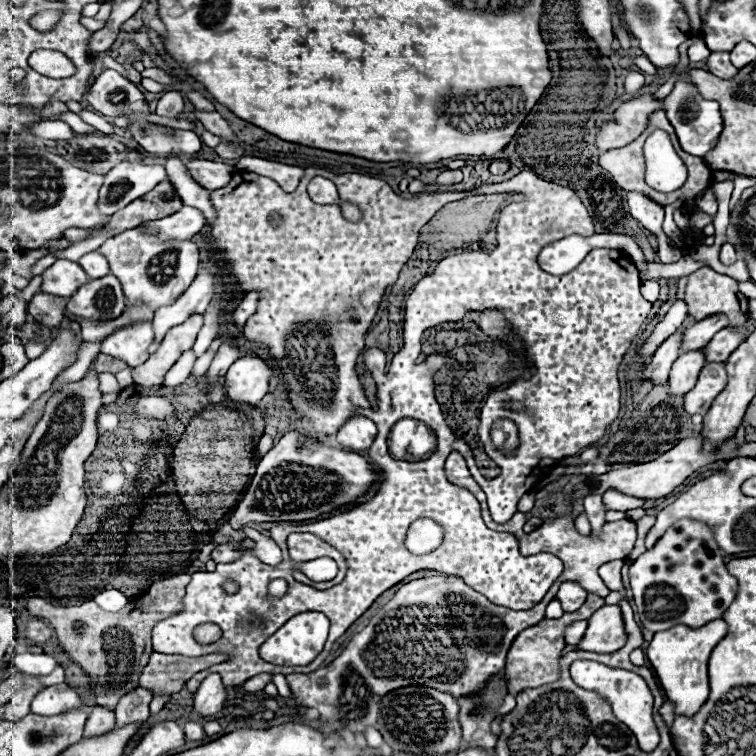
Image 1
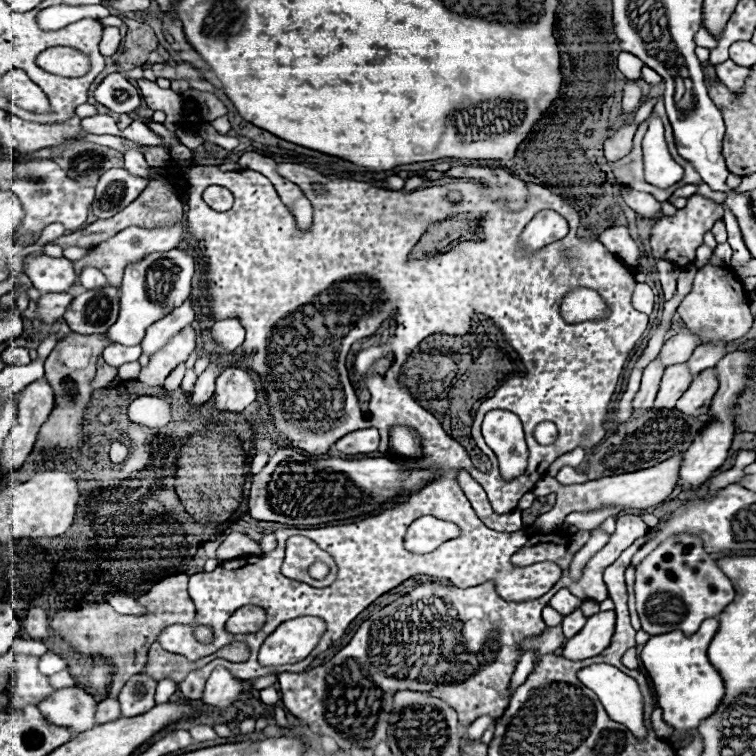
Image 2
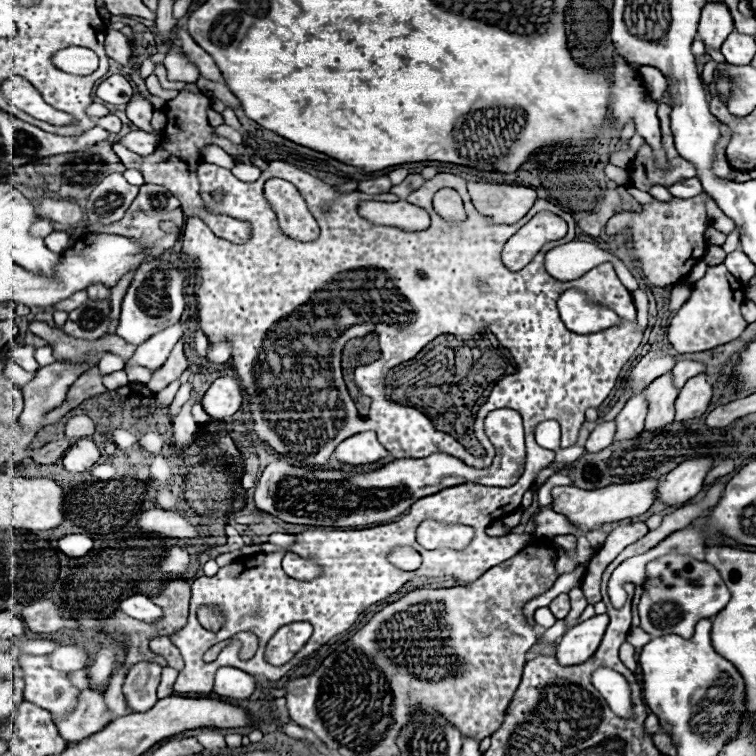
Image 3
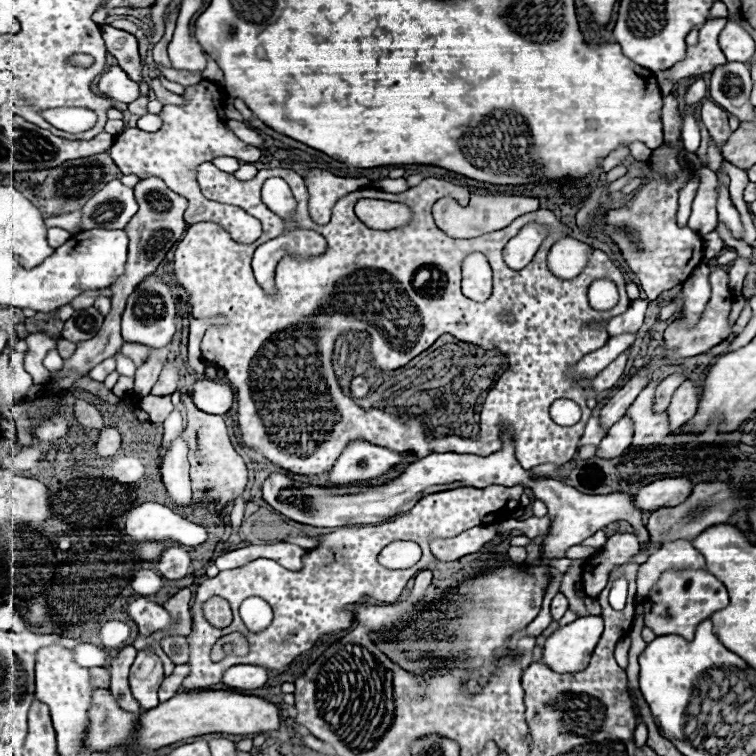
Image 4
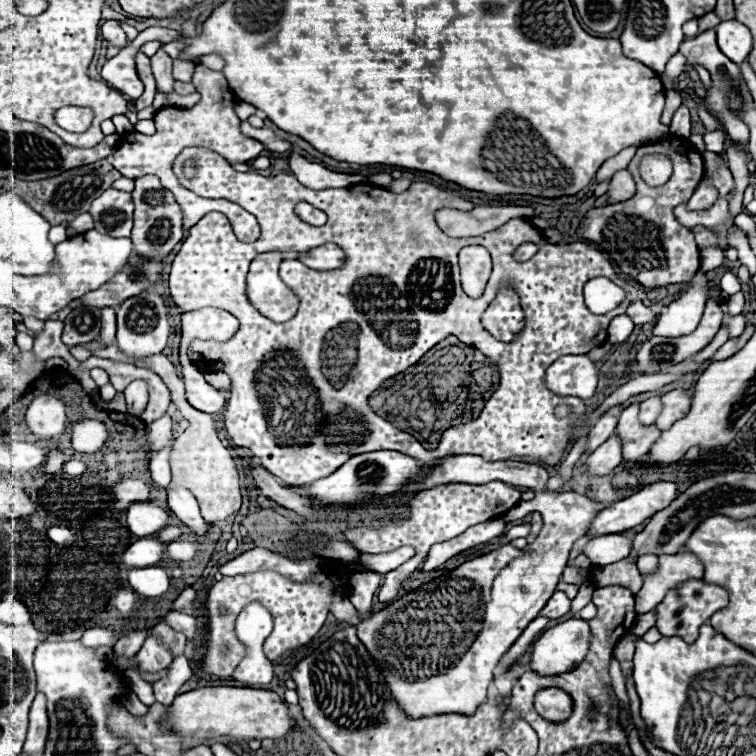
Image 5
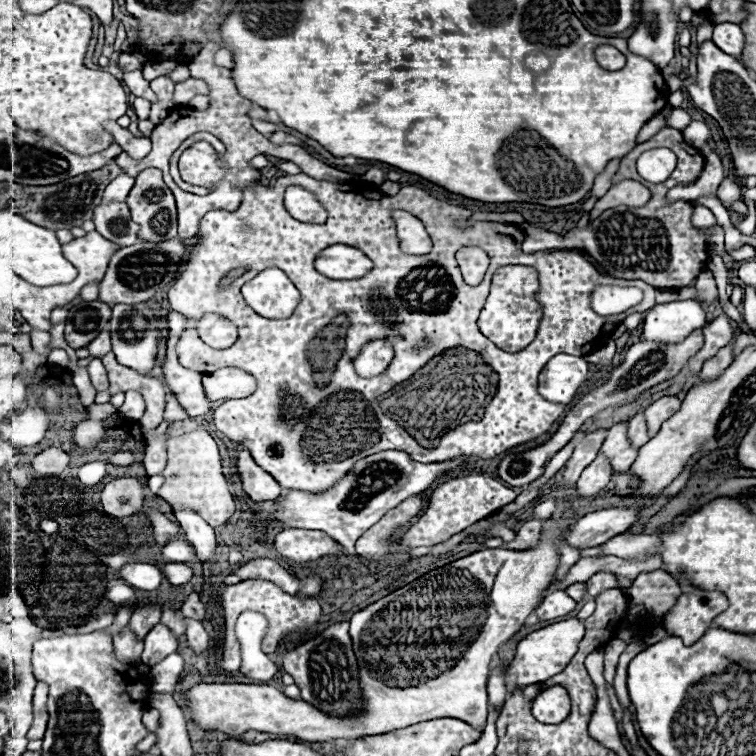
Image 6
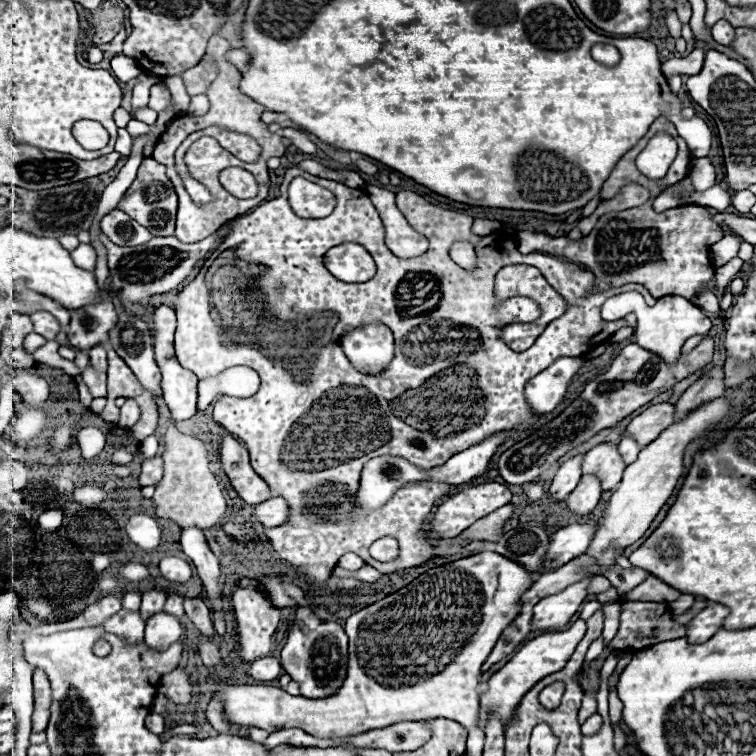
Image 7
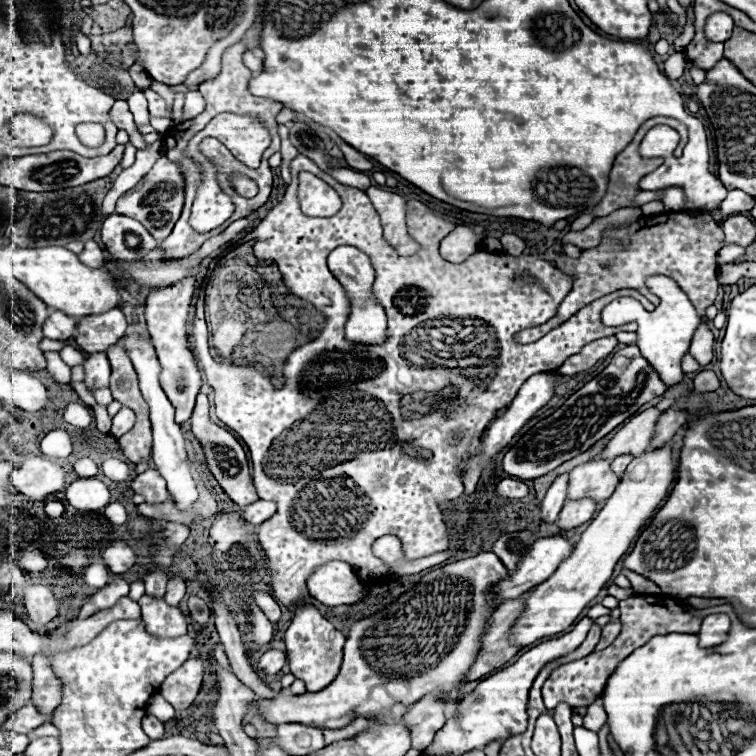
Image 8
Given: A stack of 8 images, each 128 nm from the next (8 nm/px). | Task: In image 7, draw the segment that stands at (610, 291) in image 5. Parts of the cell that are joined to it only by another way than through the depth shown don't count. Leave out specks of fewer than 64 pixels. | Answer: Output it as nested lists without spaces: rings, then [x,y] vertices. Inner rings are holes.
[[[624,292],[624,294],[608,298],[602,304],[602,318],[606,322],[615,321],[616,316],[626,316],[632,312],[638,316],[634,342],[640,344],[640,348],[656,352],[666,364],[676,364],[676,360],[680,358],[680,348],[690,336],[708,332],[712,328],[712,322],[704,314],[704,310],[698,308],[696,304],[692,304],[690,300],[680,298],[680,296],[662,296],[656,302],[656,306],[646,306],[644,298],[638,292]]]

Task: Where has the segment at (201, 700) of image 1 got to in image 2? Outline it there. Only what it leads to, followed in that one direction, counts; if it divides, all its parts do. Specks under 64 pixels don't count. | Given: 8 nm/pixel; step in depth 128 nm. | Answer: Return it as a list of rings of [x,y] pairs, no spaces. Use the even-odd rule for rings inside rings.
[[[218,666],[218,668],[214,668],[214,672],[210,674],[210,678],[206,682],[202,702],[210,704],[210,706],[226,708],[238,700],[240,692],[242,692],[242,680],[234,678],[226,668]]]

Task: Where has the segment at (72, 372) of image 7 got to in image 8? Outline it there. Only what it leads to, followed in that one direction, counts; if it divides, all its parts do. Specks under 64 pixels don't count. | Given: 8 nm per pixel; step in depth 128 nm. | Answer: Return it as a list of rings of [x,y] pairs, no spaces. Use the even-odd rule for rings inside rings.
[[[46,352],[46,360],[48,360],[46,370],[52,374],[52,378],[58,384],[68,384],[70,382],[70,366],[66,366],[60,360],[60,354],[58,352]]]

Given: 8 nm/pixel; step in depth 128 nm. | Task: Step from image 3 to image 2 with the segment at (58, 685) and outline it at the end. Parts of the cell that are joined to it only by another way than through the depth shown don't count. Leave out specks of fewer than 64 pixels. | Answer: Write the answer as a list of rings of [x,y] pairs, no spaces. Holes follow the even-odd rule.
[[[18,654],[16,656],[16,680],[14,688],[10,692],[10,706],[8,712],[20,710],[26,704],[40,704],[44,696],[50,696],[54,688],[48,682],[48,676],[44,676],[38,670],[38,656],[30,654]]]

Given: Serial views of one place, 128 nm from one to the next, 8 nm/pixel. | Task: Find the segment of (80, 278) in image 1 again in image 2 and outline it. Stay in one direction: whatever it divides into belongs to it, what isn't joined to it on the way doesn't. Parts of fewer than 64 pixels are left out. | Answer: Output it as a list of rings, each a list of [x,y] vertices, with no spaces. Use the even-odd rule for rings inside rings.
[[[46,254],[24,256],[24,272],[32,280],[34,288],[38,288],[42,294],[68,292],[76,280],[70,260],[50,258]]]

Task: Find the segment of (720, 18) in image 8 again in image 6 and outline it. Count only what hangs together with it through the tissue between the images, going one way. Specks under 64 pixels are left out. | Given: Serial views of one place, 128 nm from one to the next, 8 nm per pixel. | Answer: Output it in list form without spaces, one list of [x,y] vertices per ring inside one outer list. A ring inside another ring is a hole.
[[[722,22],[722,24],[714,24],[714,36],[712,36],[714,44],[730,54],[730,56],[738,56],[742,54],[742,46],[744,46],[744,34],[740,30],[738,24],[732,22]]]

